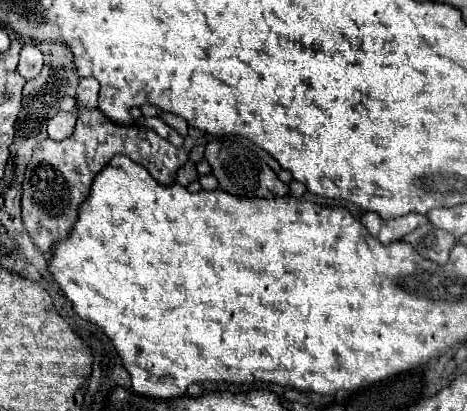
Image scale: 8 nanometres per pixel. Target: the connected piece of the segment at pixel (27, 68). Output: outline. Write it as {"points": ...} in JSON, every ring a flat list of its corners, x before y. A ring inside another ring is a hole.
{"points":[[24,44,22,52,20,52,20,64,18,64,20,76,24,76,26,80,36,78,40,74,42,64,44,64,42,52,34,44]]}

